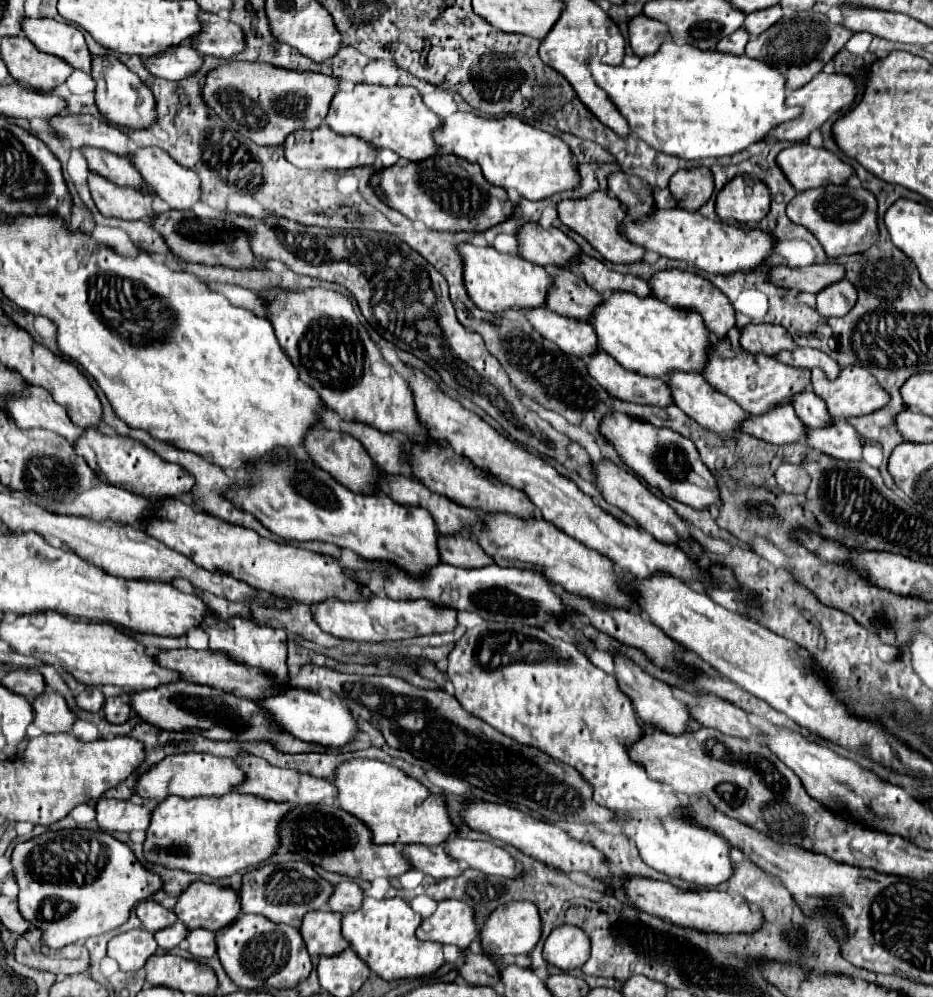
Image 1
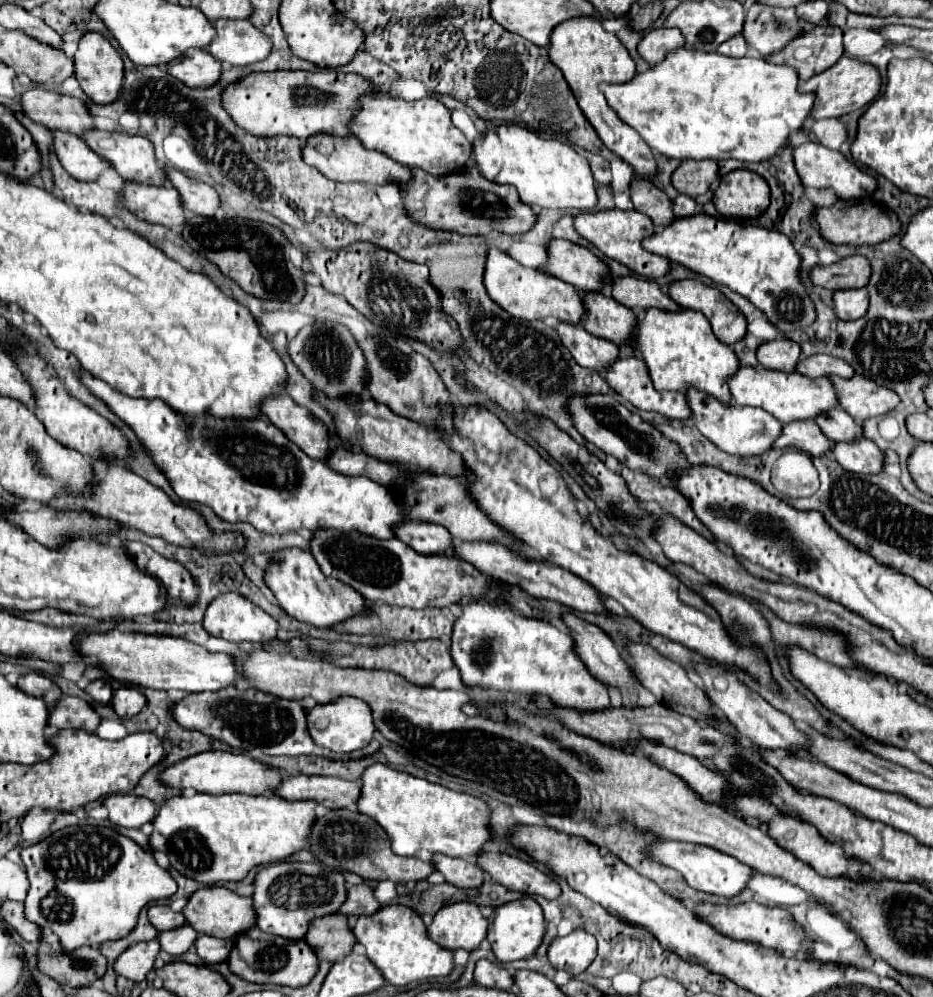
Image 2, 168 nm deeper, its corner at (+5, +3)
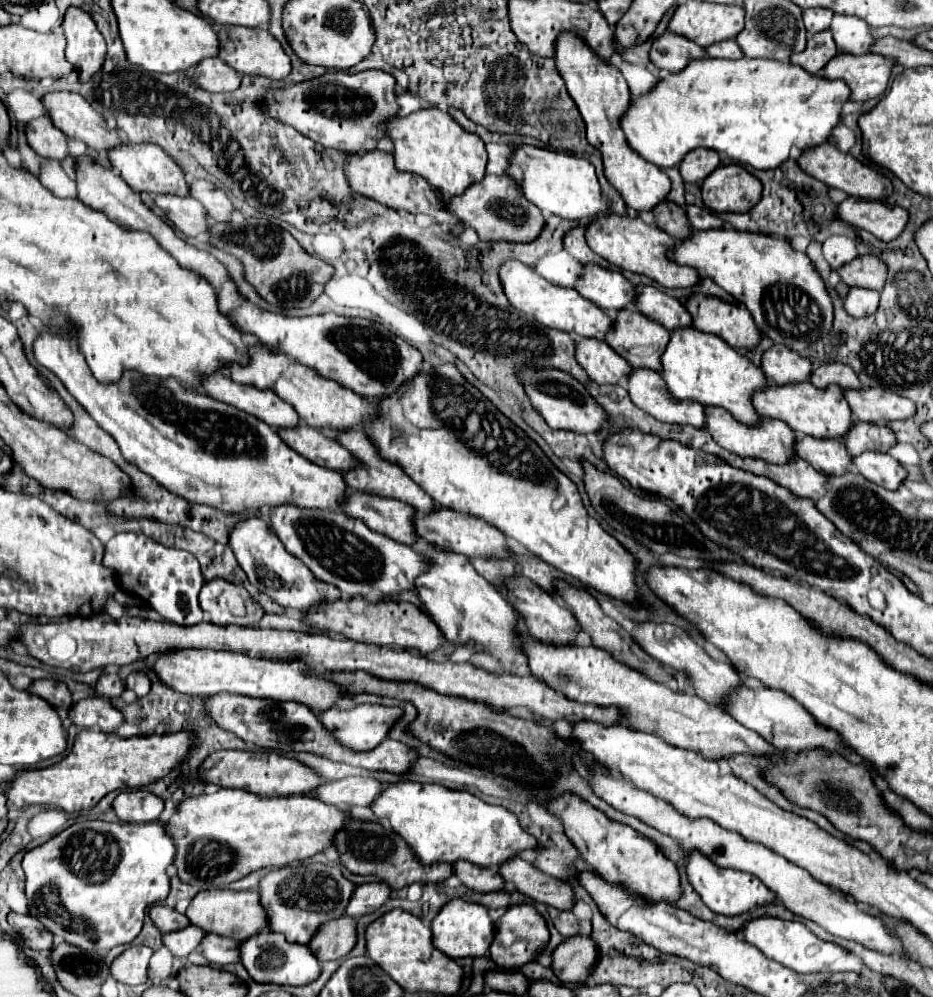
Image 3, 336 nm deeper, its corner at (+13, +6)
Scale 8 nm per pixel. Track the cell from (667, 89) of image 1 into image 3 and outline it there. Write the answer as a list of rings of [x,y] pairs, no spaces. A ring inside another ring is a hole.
[[[705,58],[705,60],[691,60],[689,66],[679,72],[679,74],[671,74],[667,78],[663,78],[655,90],[651,90],[649,94],[641,96],[641,98],[633,98],[629,110],[625,112],[625,116],[621,118],[621,126],[623,126],[623,132],[627,136],[627,142],[631,144],[633,150],[637,150],[645,160],[657,164],[659,168],[673,168],[673,166],[679,166],[681,160],[685,158],[687,152],[695,150],[695,148],[711,148],[719,154],[725,154],[729,158],[733,158],[735,162],[741,162],[741,164],[749,164],[753,168],[761,168],[761,170],[775,170],[779,168],[785,160],[791,158],[791,150],[797,148],[797,150],[809,150],[809,148],[815,148],[823,142],[827,142],[831,138],[831,132],[833,128],[841,122],[841,108],[843,104],[849,100],[851,96],[851,90],[849,86],[843,82],[843,80],[827,80],[827,78],[821,78],[821,76],[815,76],[815,74],[809,74],[807,70],[803,70],[801,66],[795,66],[795,64],[789,64],[789,62],[779,62],[779,60],[767,60],[767,58],[759,58],[759,60],[751,60],[751,58],[741,58],[741,60],[719,60],[719,58]]]

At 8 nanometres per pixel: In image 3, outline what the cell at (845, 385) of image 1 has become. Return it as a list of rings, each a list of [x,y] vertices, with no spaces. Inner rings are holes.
[[[883,388],[845,390],[845,398],[853,410],[853,416],[863,422],[885,424],[891,420],[909,420],[915,416],[915,402]]]

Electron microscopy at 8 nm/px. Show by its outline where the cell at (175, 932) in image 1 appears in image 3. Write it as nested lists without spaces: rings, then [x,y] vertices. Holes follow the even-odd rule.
[[[187,926],[187,928],[179,930],[179,932],[163,934],[163,944],[171,950],[173,956],[185,958],[185,956],[189,956],[201,944],[203,938],[205,938],[203,930],[199,930],[195,926]]]

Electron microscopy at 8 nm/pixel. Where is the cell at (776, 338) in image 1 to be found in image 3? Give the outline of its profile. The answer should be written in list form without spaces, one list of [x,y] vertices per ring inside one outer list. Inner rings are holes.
[[[775,344],[771,350],[767,350],[763,354],[761,368],[771,384],[785,386],[785,384],[807,382],[807,378],[811,376],[813,364],[809,358],[799,356],[797,352],[789,350],[787,346]]]

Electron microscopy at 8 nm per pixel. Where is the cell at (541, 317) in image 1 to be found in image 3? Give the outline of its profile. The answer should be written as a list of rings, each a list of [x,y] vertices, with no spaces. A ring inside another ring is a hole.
[[[595,338],[579,340],[577,362],[597,384],[617,384],[621,378],[629,378],[633,372],[625,358],[621,358],[607,342]]]

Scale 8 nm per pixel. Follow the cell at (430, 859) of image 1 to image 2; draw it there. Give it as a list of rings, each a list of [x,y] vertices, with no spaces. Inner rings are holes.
[[[433,855],[435,869],[445,877],[447,883],[457,887],[479,887],[485,879],[485,873],[471,861],[453,859],[447,855]]]

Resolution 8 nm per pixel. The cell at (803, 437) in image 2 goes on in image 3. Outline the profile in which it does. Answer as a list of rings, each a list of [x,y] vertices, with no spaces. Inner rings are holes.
[[[799,436],[797,454],[807,460],[821,474],[847,474],[853,466],[853,458],[849,456],[845,444],[839,440],[819,440],[811,436]]]

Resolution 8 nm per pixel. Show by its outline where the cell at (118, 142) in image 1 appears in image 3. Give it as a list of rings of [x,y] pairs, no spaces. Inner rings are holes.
[[[123,144],[109,154],[109,162],[113,170],[121,174],[121,178],[137,192],[149,192],[149,194],[175,194],[175,196],[189,196],[189,184],[185,180],[185,172],[181,166],[163,152],[161,146],[155,144]]]

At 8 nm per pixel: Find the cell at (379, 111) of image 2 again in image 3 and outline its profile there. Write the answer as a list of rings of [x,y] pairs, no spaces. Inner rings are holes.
[[[439,108],[419,110],[405,118],[397,118],[385,126],[385,132],[395,142],[395,166],[403,172],[423,176],[445,196],[459,196],[485,176],[485,142],[477,134],[463,130],[447,112]]]

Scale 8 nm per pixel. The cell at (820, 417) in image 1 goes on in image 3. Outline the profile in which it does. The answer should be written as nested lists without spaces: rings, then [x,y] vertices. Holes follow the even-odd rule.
[[[855,422],[855,426],[851,426],[845,438],[845,444],[851,456],[859,456],[867,450],[889,452],[889,448],[897,444],[897,438],[889,426],[871,424],[871,422]]]

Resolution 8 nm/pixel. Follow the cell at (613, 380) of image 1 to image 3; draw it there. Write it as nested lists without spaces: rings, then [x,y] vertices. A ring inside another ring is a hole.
[[[633,370],[627,392],[635,406],[661,422],[705,428],[705,408],[693,400],[679,402],[677,398],[671,398],[671,394],[667,394],[667,386],[663,386],[661,374],[655,370]]]

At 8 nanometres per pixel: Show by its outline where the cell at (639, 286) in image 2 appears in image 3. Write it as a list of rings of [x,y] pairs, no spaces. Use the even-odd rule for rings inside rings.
[[[643,286],[641,294],[635,302],[637,310],[643,312],[647,318],[659,322],[665,326],[669,332],[677,330],[679,326],[691,326],[693,318],[687,312],[687,308],[673,296],[667,296],[659,288],[653,286]]]

